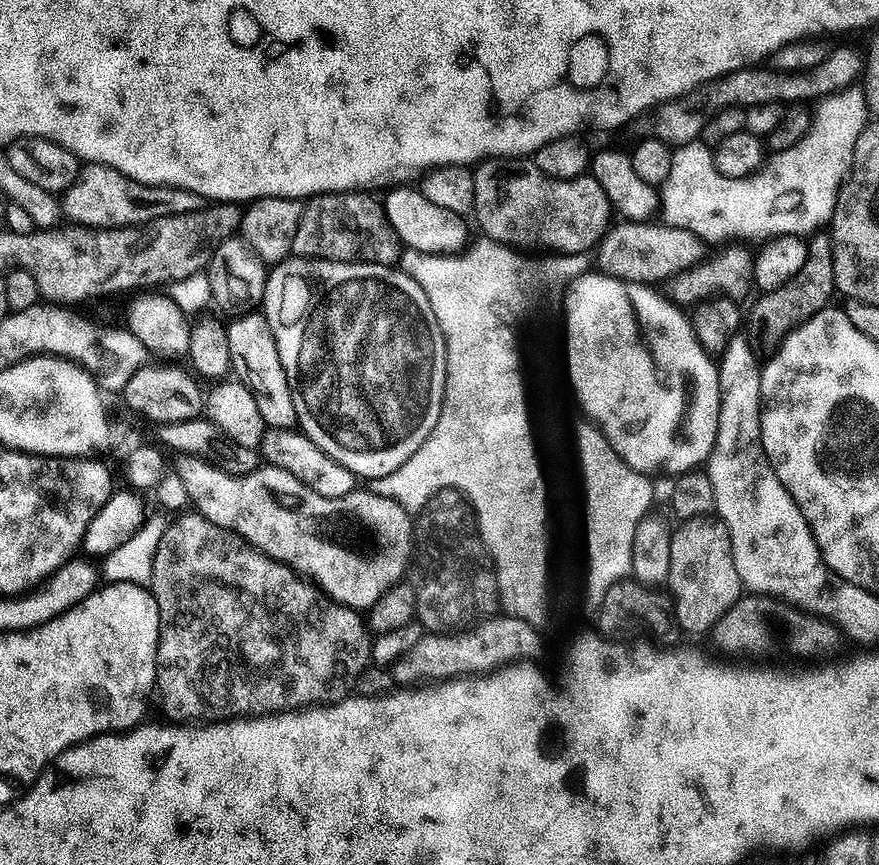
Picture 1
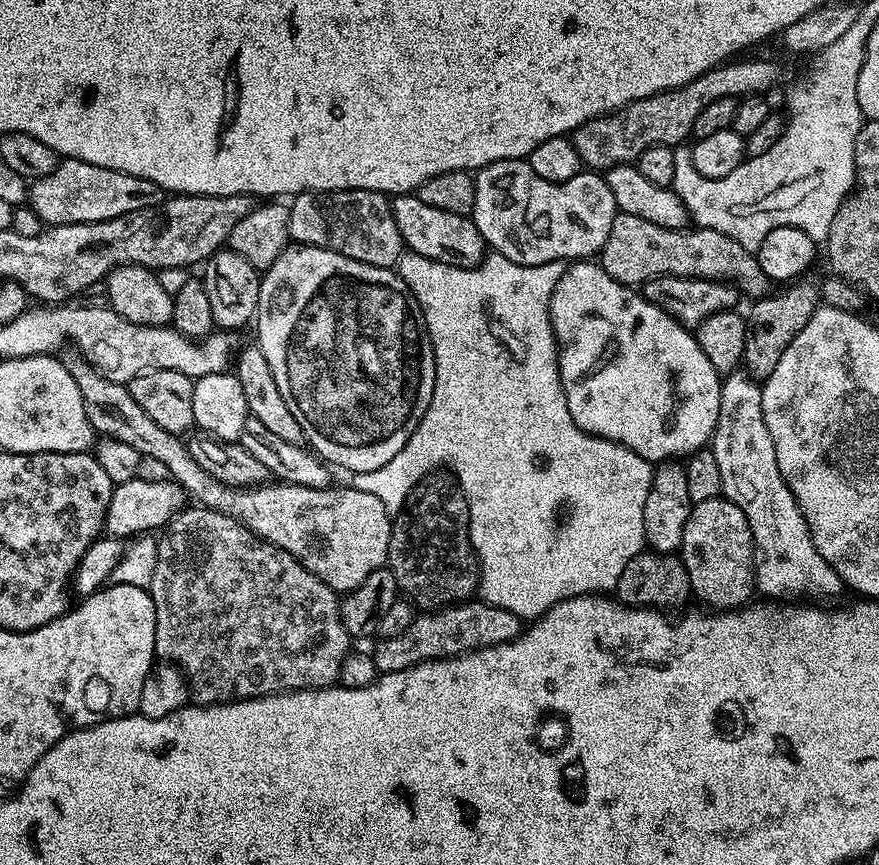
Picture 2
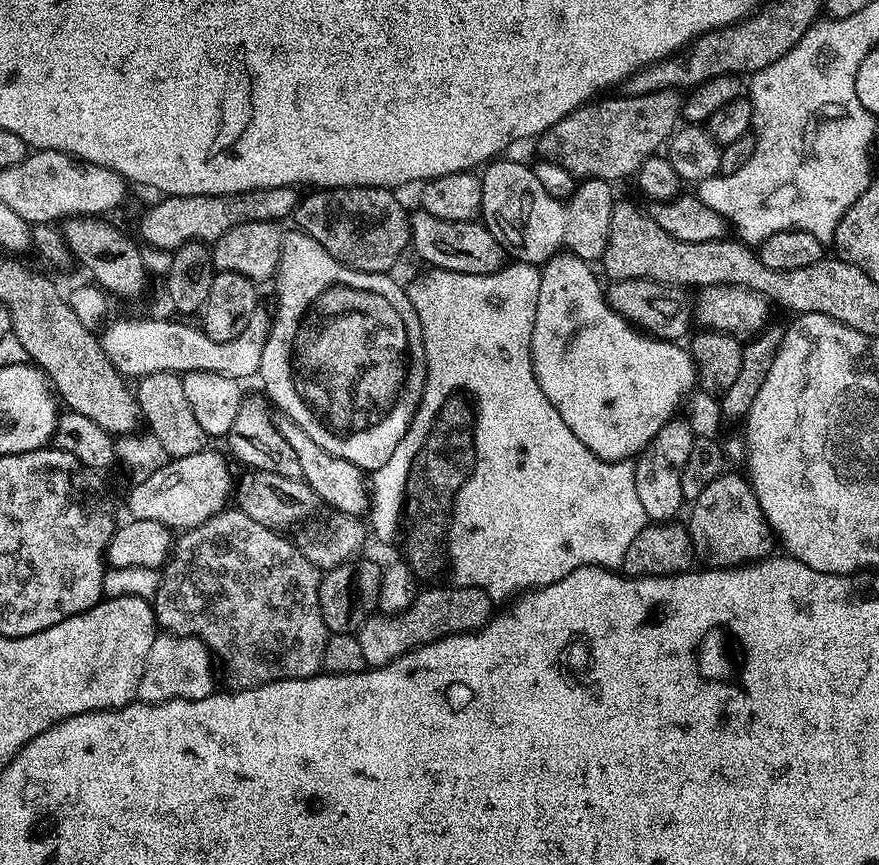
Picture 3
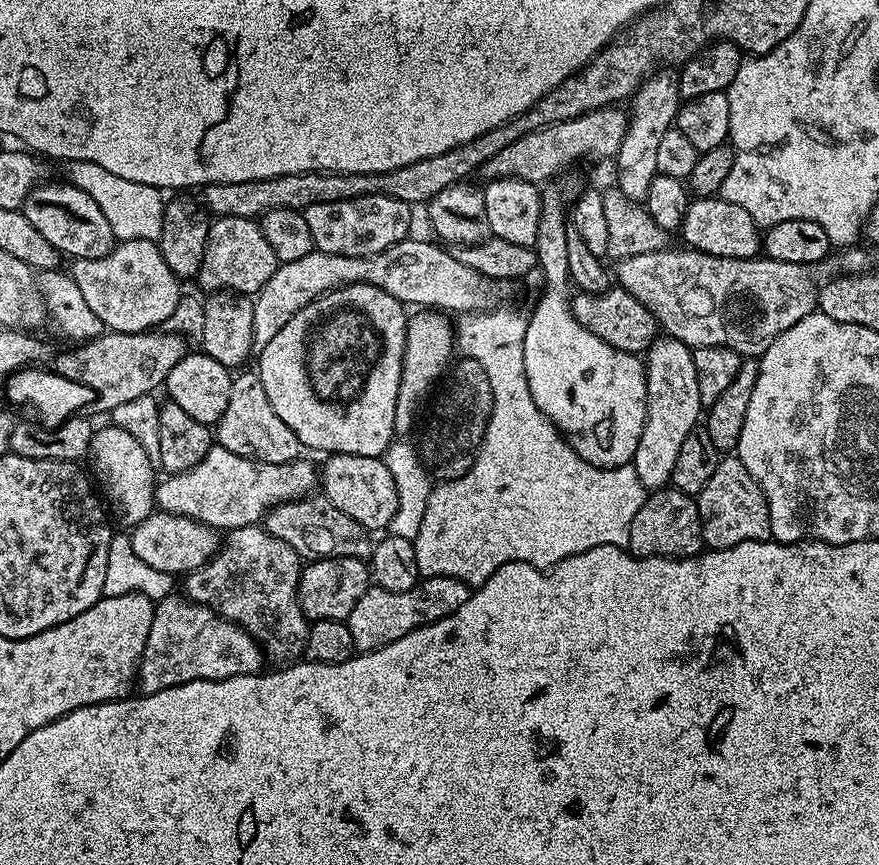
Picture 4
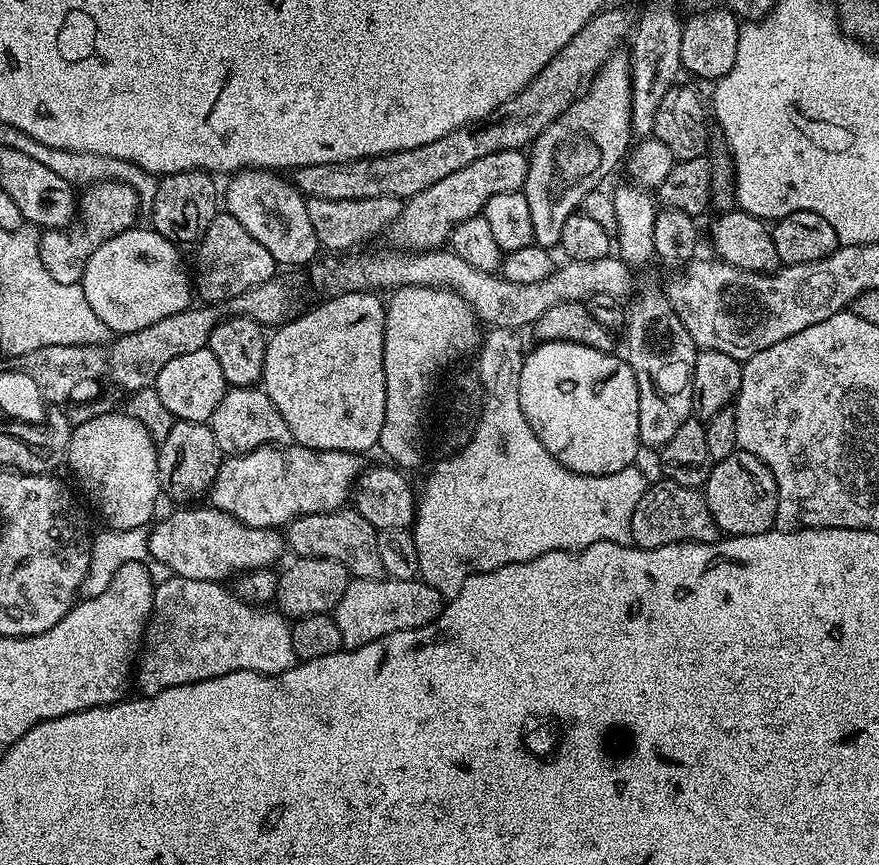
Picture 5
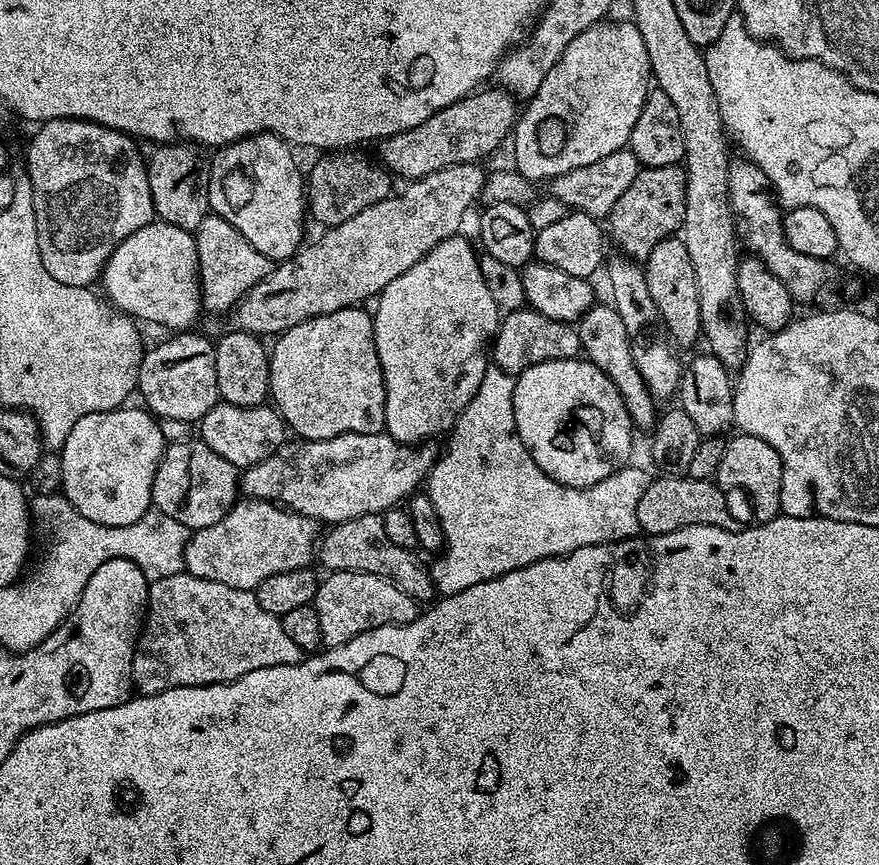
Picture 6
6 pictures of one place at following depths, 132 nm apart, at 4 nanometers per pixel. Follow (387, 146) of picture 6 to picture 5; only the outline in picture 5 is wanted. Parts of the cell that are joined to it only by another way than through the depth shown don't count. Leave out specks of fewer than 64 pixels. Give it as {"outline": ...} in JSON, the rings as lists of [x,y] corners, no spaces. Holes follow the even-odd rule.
{"outline":[[[605,7],[604,11],[584,26],[517,96],[510,98],[502,107],[496,109],[491,118],[475,126],[454,130],[426,146],[407,148],[401,152],[391,152],[381,156],[367,156],[361,160],[351,160],[341,164],[302,166],[291,173],[291,183],[296,185],[301,196],[313,200],[361,200],[362,198],[394,196],[397,200],[404,202],[408,197],[417,196],[422,190],[434,186],[436,182],[442,182],[442,178],[447,178],[449,174],[455,174],[457,170],[470,166],[470,162],[478,162],[478,158],[486,158],[486,154],[498,154],[498,150],[527,149],[532,141],[539,138],[577,98],[584,95],[592,79],[599,74],[600,68],[612,56],[617,55],[619,48],[616,47],[623,42],[624,35],[626,35],[626,40],[633,28],[634,16],[632,18],[630,13],[623,12],[620,8]]]}

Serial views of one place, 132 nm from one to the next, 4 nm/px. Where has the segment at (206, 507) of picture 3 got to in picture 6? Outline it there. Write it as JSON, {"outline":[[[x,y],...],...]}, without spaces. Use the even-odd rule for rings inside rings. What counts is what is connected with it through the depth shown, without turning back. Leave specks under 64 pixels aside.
{"outline":[[[387,431],[374,434],[347,432],[329,440],[297,439],[295,443],[286,442],[274,454],[270,454],[270,458],[243,469],[243,495],[253,500],[270,500],[289,512],[300,512],[317,522],[325,520],[328,526],[366,514],[383,514],[389,508],[407,501],[419,489],[416,487],[425,483],[438,459],[437,449],[432,449],[431,443],[424,442],[419,446],[403,444],[388,435]]]}

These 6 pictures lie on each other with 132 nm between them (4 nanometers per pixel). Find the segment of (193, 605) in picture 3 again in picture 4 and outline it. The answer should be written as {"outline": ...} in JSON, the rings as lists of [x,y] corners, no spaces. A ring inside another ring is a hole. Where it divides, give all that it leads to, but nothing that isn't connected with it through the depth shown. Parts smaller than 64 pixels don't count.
{"outline":[[[263,527],[233,528],[223,537],[219,552],[201,566],[183,577],[183,595],[195,604],[217,612],[224,620],[245,628],[260,645],[269,661],[296,662],[304,655],[310,621],[298,602],[298,582],[302,558],[282,538],[274,538]]]}

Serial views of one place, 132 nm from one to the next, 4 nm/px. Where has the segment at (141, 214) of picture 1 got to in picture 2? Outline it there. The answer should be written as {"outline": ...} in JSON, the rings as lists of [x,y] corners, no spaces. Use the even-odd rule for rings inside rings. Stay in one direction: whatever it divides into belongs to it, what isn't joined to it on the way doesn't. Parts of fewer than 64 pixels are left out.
{"outline":[[[67,158],[61,159],[52,172],[35,177],[26,192],[27,203],[48,226],[102,222],[134,210],[158,206],[164,199],[165,189],[146,178]]]}

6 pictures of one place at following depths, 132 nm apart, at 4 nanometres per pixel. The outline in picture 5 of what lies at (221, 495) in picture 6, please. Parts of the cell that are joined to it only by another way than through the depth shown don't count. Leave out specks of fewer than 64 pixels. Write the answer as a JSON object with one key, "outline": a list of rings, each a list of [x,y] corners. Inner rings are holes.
{"outline":[[[176,420],[166,440],[158,444],[157,474],[163,495],[172,500],[188,502],[195,492],[207,493],[211,489],[222,463],[222,453],[207,423]]]}

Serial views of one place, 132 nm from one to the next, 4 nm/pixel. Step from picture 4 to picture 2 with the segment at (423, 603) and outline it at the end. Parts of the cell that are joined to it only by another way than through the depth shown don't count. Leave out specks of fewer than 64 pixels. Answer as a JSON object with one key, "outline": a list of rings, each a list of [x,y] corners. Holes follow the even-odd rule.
{"outline":[[[469,598],[417,615],[406,630],[396,637],[381,639],[380,645],[376,649],[372,648],[370,653],[376,663],[377,673],[397,672],[427,660],[461,656],[464,652],[474,652],[478,648],[504,644],[519,636],[521,631],[521,617],[510,614],[510,610],[502,610],[502,606],[488,604],[479,598]]]}

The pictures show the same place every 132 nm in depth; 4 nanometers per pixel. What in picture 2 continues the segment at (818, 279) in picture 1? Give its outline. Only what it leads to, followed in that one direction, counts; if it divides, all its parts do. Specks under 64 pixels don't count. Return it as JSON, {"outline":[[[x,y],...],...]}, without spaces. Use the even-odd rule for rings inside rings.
{"outline":[[[804,282],[789,283],[782,292],[773,291],[771,294],[757,299],[756,304],[749,312],[746,312],[746,346],[744,347],[744,359],[742,368],[751,380],[763,382],[774,374],[782,354],[786,354],[786,346],[794,342],[794,338],[810,322],[818,305],[821,303],[815,288]]]}

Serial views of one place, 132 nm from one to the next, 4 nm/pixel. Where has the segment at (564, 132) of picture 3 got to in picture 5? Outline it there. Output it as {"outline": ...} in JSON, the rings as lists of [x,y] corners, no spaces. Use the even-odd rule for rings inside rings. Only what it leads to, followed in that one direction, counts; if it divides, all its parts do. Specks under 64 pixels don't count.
{"outline":[[[521,149],[498,150],[498,154],[486,154],[486,158],[478,158],[478,162],[470,162],[462,170],[455,174],[449,174],[442,178],[442,182],[436,182],[426,190],[422,190],[417,196],[408,197],[406,203],[401,207],[398,218],[390,226],[392,240],[400,250],[411,250],[414,252],[426,252],[429,250],[440,250],[449,243],[452,232],[466,218],[474,218],[483,213],[486,202],[494,198],[494,194],[510,194],[523,189],[528,181],[529,157]]]}

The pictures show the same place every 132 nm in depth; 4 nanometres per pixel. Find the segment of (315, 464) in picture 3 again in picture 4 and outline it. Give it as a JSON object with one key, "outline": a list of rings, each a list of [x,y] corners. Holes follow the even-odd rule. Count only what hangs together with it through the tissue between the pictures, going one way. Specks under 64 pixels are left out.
{"outline":[[[341,452],[329,455],[325,460],[328,461],[324,468],[322,464],[318,472],[318,484],[325,498],[334,502],[342,514],[350,514],[350,518],[363,528],[387,529],[398,510],[398,491],[385,461],[379,456],[355,456]]]}

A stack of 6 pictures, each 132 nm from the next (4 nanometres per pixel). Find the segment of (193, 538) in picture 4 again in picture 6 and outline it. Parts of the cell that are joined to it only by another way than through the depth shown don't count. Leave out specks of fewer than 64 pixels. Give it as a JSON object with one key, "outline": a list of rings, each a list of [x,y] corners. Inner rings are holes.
{"outline":[[[240,498],[214,526],[197,528],[189,535],[184,567],[191,576],[250,592],[270,578],[270,574],[309,567],[318,540],[316,528],[317,521],[311,517],[289,512],[270,500]]]}

